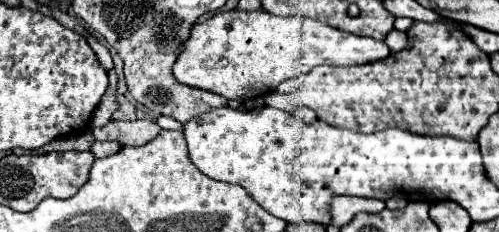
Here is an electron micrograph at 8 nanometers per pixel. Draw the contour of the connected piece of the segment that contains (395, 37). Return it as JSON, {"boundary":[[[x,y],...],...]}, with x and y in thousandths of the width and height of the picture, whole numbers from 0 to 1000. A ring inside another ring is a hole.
{"boundary":[[[786,125],[786,142],[778,142],[778,159],[774,159],[774,194],[794,228],[794,220],[810,211],[810,194],[818,194],[818,151],[810,134]]]}

